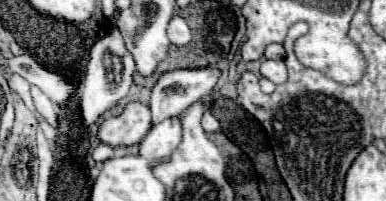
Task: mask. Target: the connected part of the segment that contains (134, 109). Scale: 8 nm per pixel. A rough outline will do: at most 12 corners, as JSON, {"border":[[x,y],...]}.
{"border":[[130,102],[100,124],[98,138],[132,146],[146,136],[150,108]]}

